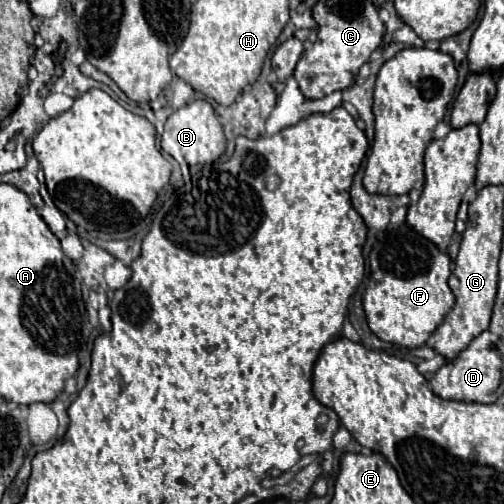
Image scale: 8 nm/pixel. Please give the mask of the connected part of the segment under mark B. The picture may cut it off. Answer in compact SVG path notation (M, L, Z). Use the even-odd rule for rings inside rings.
M197 99L189 105L177 109L175 113L171 113L165 123L165 131L161 135L161 147L177 161L183 159L191 167L197 163L209 163L209 161L219 159L225 153L225 135L223 135L223 127L219 123L211 103L205 99Z

